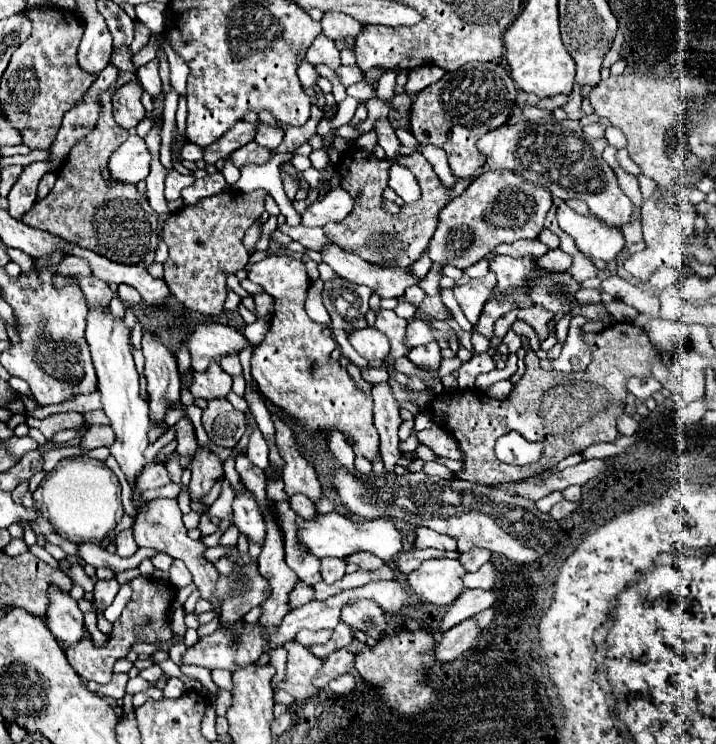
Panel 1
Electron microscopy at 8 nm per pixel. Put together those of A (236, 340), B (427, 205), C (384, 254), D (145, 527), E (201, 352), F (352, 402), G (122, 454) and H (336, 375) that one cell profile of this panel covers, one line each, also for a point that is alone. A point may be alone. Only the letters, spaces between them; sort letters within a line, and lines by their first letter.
A E
B C
D
F H
G

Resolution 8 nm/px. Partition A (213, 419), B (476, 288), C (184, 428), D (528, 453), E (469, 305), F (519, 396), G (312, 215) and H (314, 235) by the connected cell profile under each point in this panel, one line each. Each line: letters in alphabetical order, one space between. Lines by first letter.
A
B E
C
D
F
G
H

